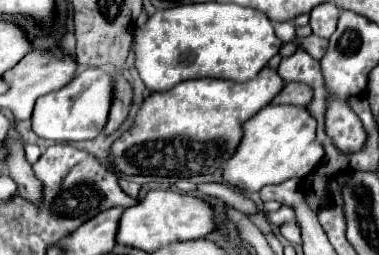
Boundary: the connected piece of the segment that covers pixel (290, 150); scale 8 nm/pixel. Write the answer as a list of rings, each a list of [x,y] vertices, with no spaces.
[[[266,106],[242,124],[242,140],[222,168],[222,182],[244,192],[258,192],[262,186],[302,178],[316,168],[322,146],[316,140],[316,120],[300,106]]]

